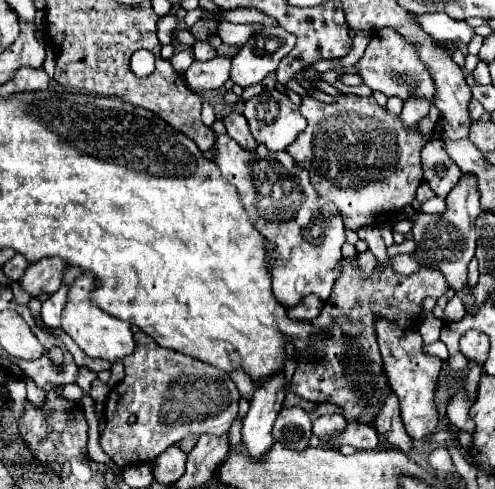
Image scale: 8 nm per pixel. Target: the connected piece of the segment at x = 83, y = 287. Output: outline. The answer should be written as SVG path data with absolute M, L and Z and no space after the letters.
M83 276L75 278L75 282L69 286L69 292L67 292L67 302L61 314L61 328L77 342L77 346L89 358L105 358L109 362L121 360L123 356L131 354L135 348L131 324L119 318L113 318L111 314L105 314L103 310L91 306L89 292L91 292L91 278L83 278Z

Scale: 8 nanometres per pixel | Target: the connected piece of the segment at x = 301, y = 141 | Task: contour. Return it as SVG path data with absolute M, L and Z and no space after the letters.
M305 94L301 100L301 114L307 118L307 128L295 138L287 152L305 168L319 168L319 176L313 174L311 182L323 202L333 202L339 208L347 228L359 230L363 226L383 226L393 214L415 200L415 190L423 182L421 148L427 142L419 132L419 124L407 128L401 122L401 116L393 114L389 108L381 108L373 96L363 98L357 94L339 94L331 104Z

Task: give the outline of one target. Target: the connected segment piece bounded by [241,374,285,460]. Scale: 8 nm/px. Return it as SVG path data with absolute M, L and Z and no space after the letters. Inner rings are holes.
M283 374L273 376L271 380L265 380L261 388L255 392L251 400L251 408L243 420L243 444L251 458L259 460L271 450L273 436L271 428L275 422L275 416L279 414L283 406Z

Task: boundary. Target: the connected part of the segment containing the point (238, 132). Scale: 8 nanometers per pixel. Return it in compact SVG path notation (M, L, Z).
M231 112L231 114L227 114L227 116L223 118L223 122L225 122L225 126L227 126L227 134L229 134L235 142L243 144L243 148L247 148L247 150L255 150L255 148L257 148L255 138L251 138L249 122L247 122L247 118L245 118L243 114Z

